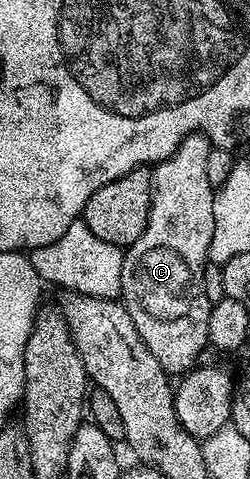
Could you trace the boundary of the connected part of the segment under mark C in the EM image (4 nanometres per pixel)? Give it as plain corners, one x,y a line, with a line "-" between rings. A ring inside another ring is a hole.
193,133
183,139
172,156
153,166
148,223
140,239
125,250
123,259
121,303
128,315
132,315
132,323
136,323
140,339
144,339
148,351
156,355
156,363
160,363
167,375
189,373
199,364
198,356
208,349
208,315
212,303
208,295
204,295
204,271
213,237
213,201
216,192
216,186
208,183
206,173
211,148
209,139
203,133

